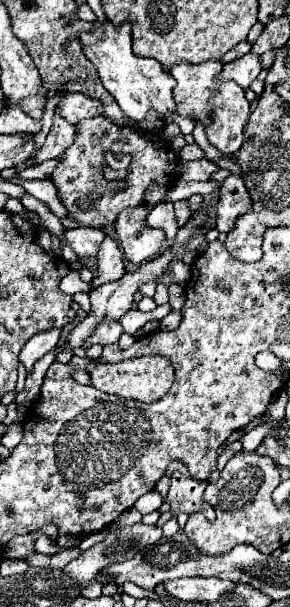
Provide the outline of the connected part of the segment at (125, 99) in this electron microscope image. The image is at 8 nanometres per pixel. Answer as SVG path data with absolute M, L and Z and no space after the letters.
M95 20L93 30L81 34L81 42L83 42L83 52L87 54L87 60L91 60L93 66L97 68L103 86L113 94L113 98L129 118L141 122L149 108L155 108L159 118L165 118L167 112L175 112L175 100L173 100L175 80L161 68L161 64L155 58L141 58L131 52L129 22L113 26L109 20L105 22Z

